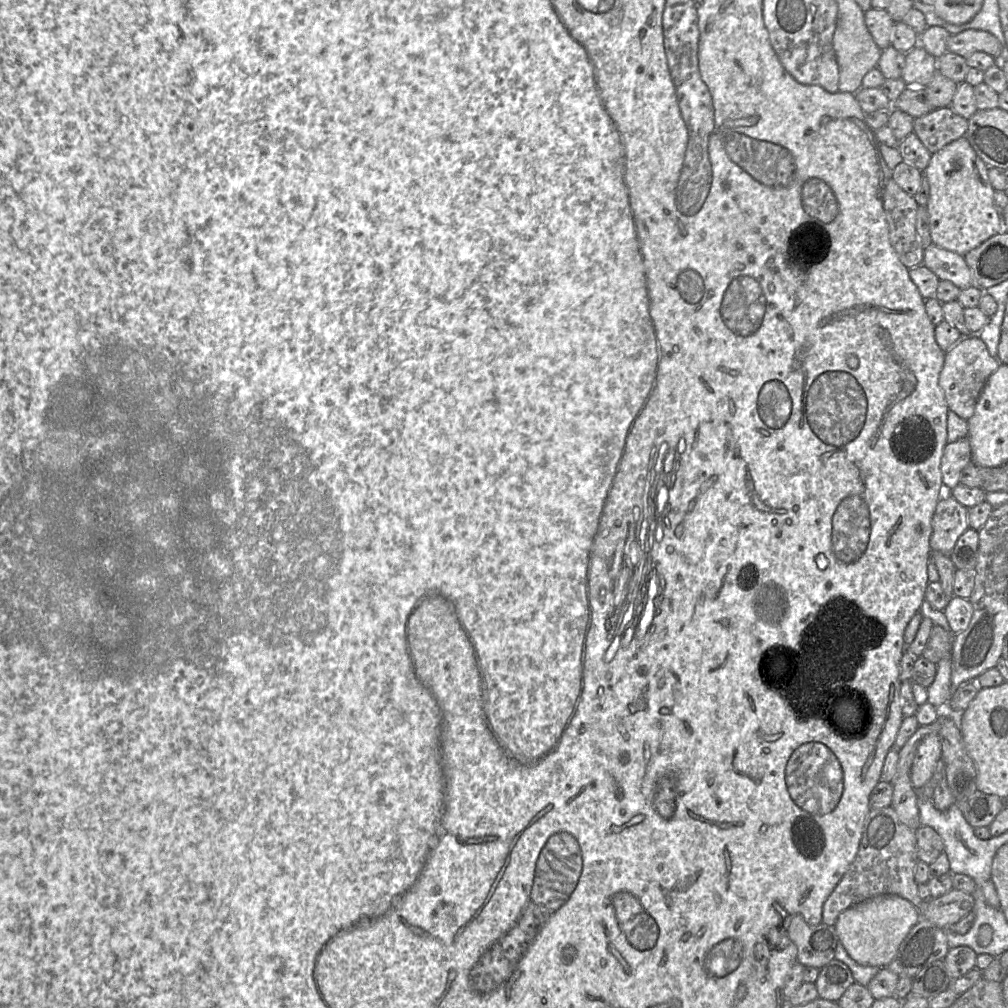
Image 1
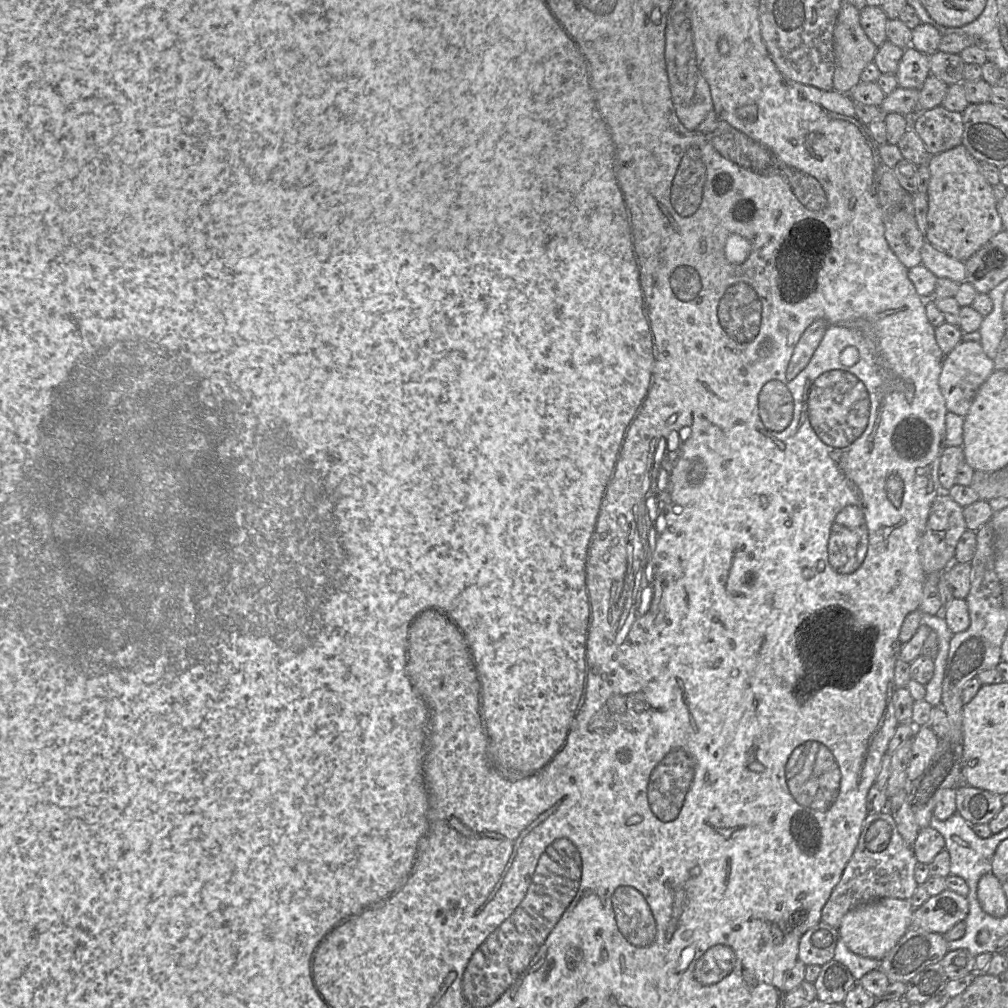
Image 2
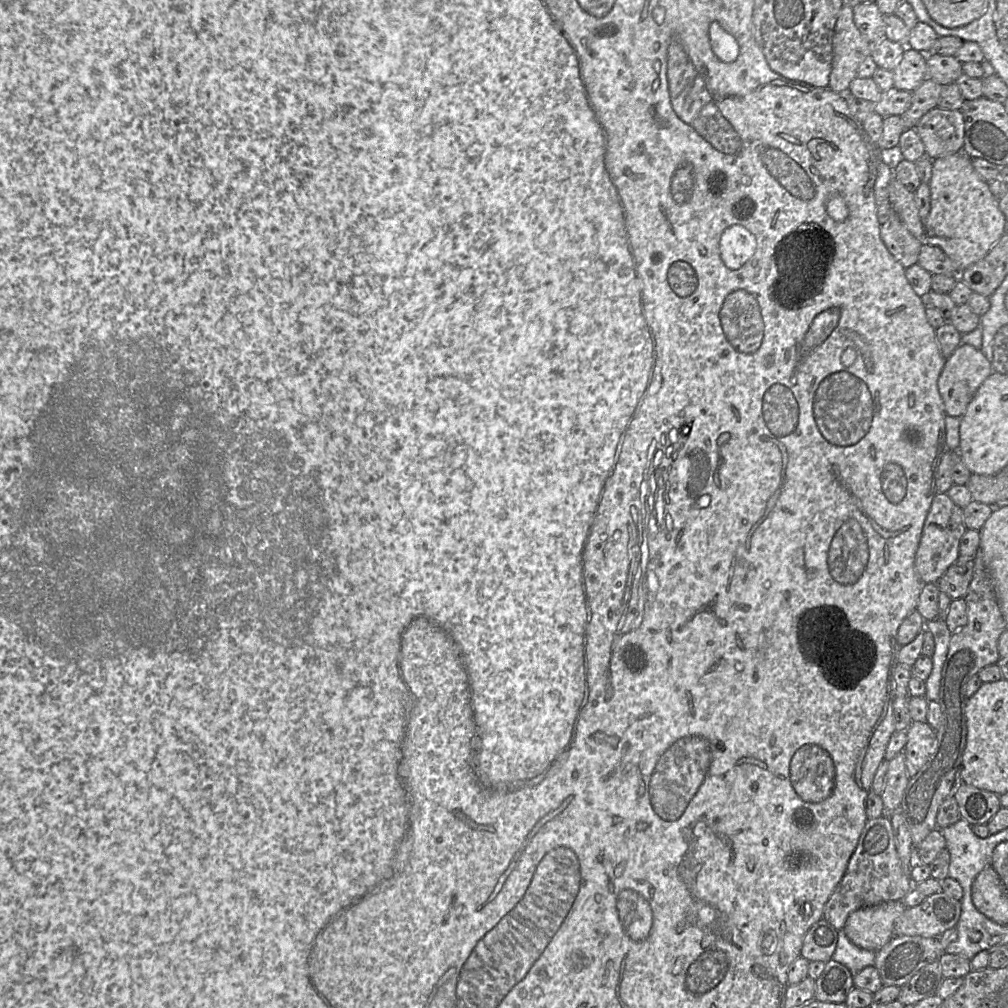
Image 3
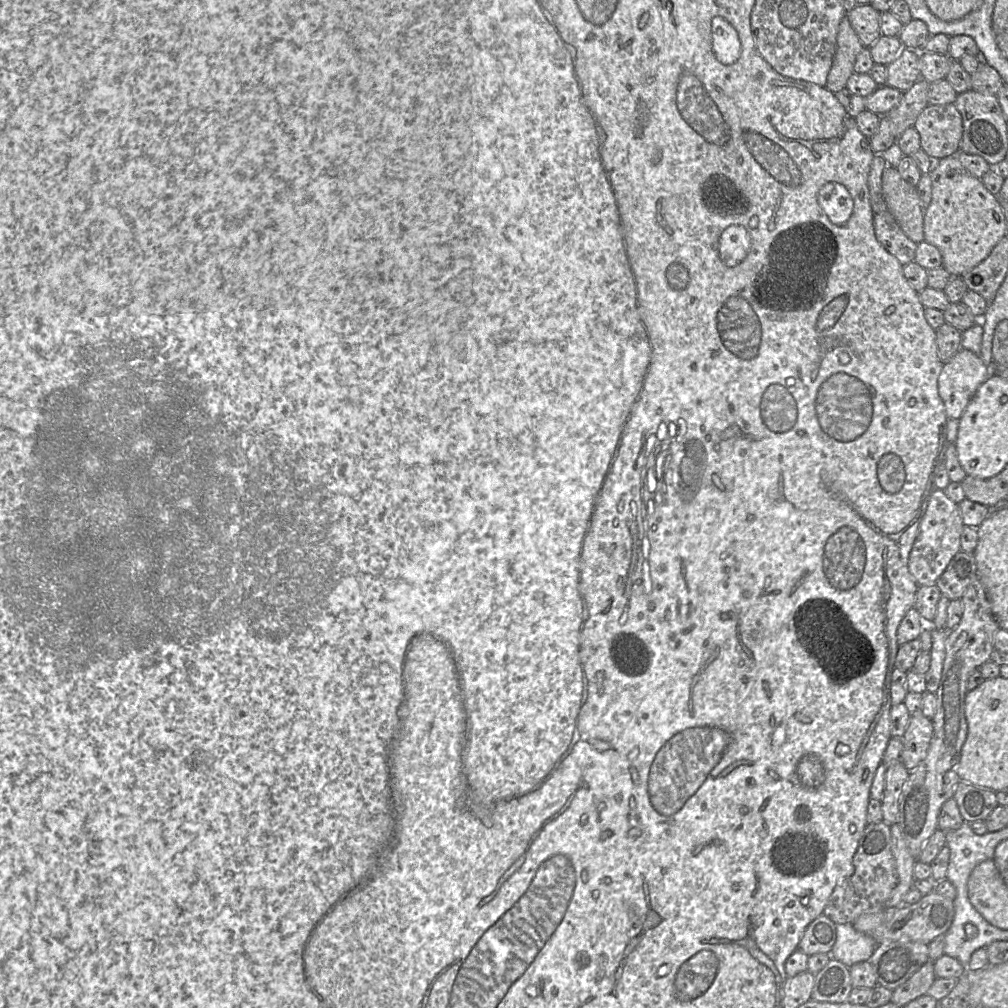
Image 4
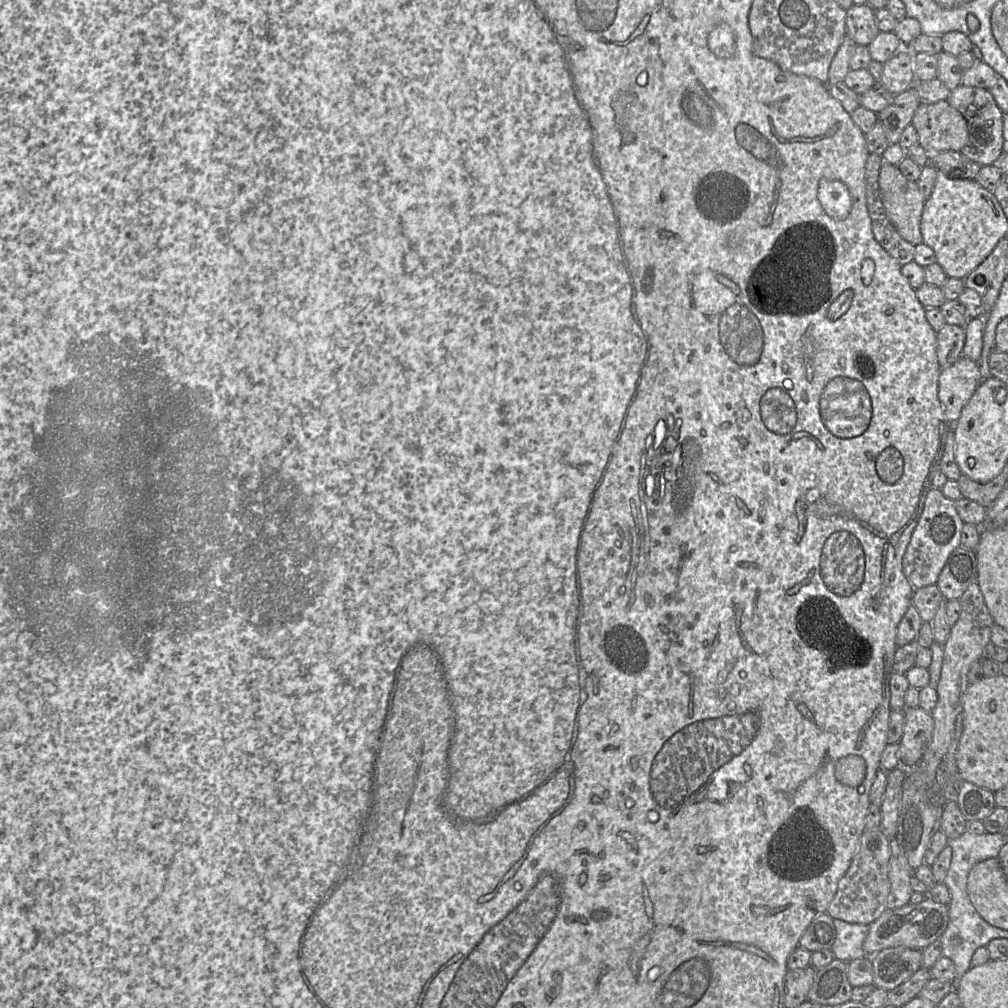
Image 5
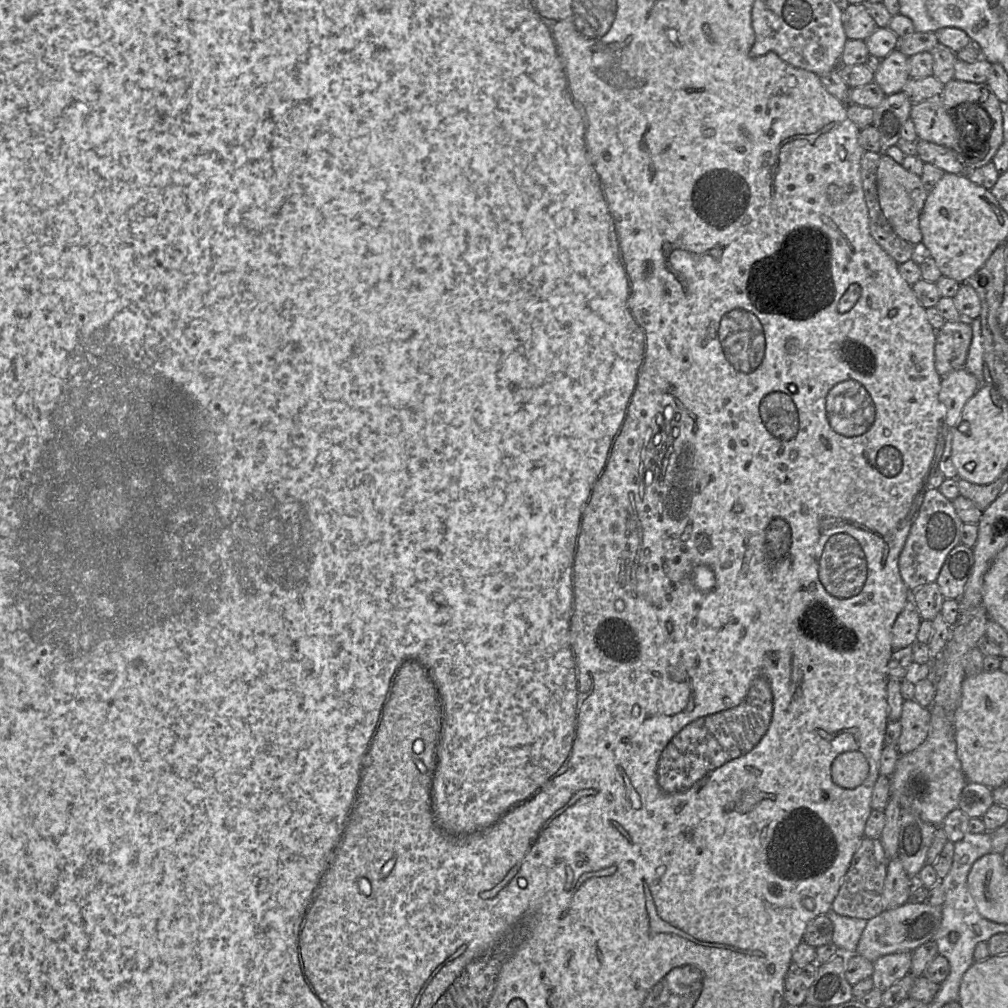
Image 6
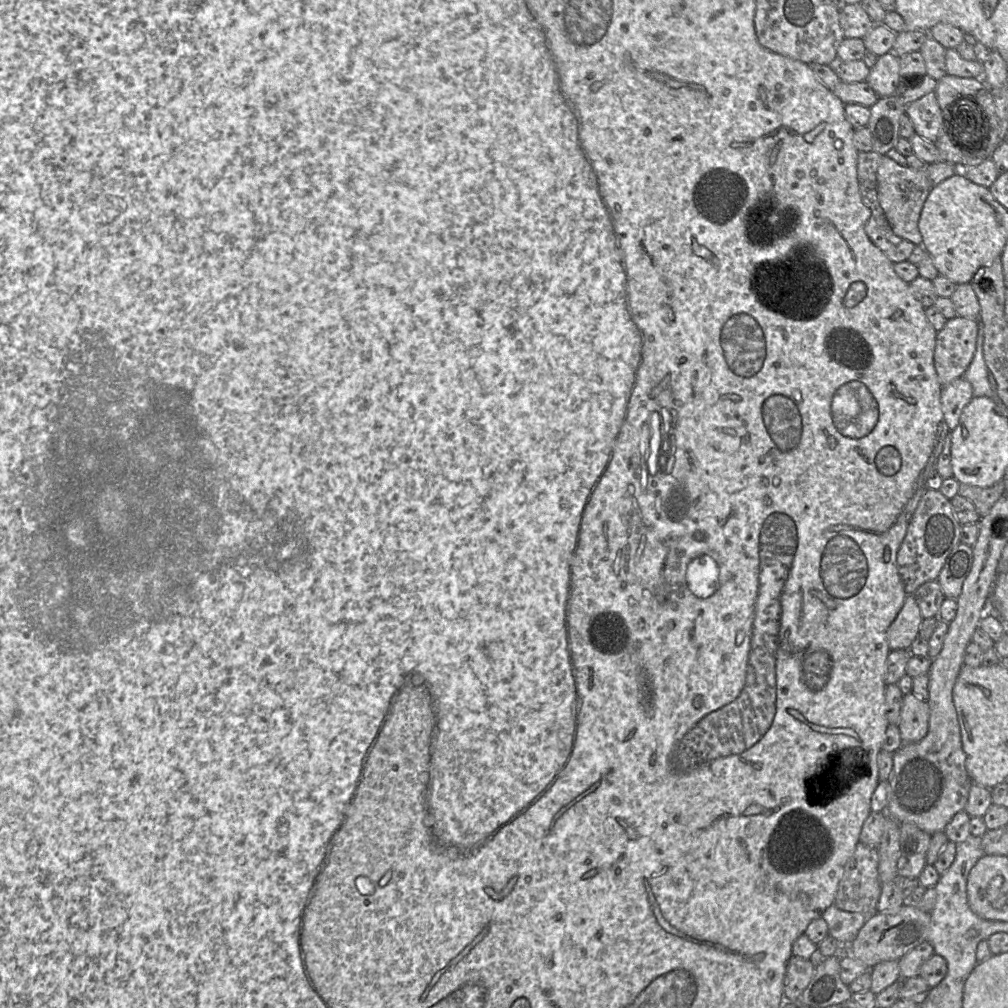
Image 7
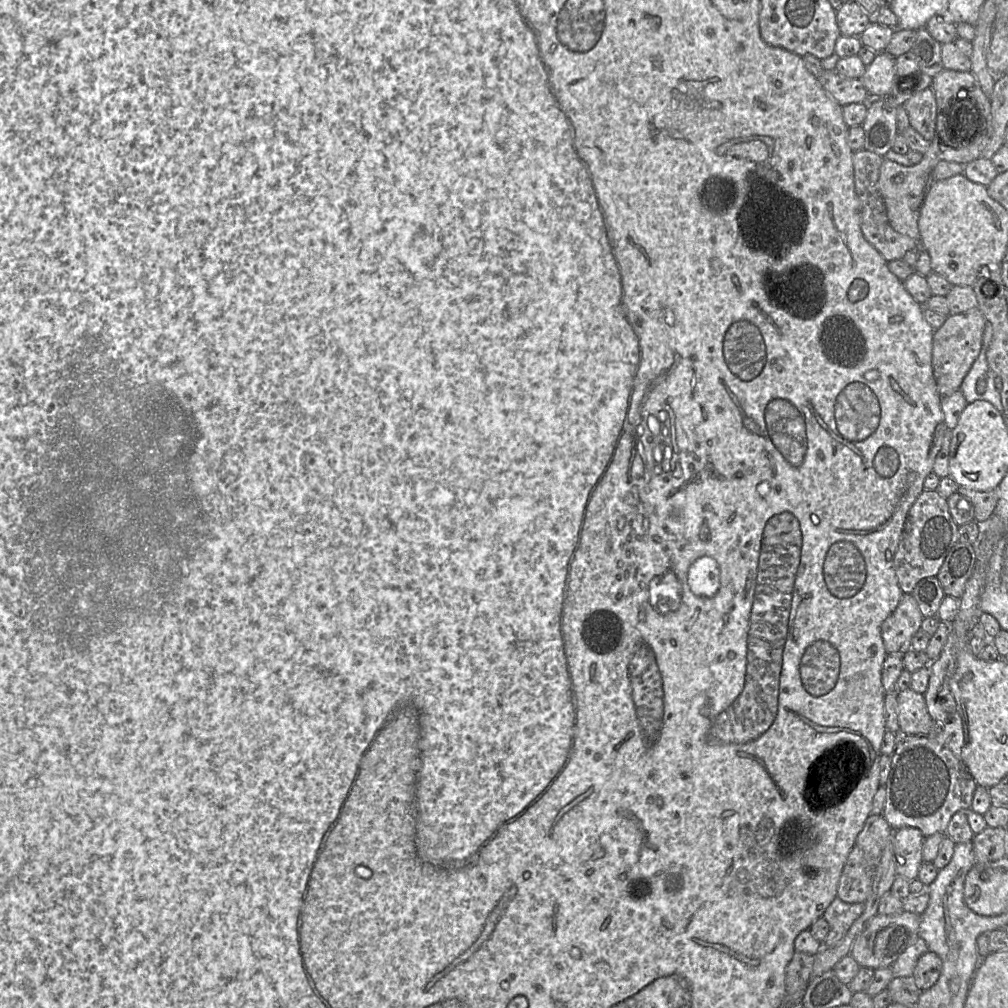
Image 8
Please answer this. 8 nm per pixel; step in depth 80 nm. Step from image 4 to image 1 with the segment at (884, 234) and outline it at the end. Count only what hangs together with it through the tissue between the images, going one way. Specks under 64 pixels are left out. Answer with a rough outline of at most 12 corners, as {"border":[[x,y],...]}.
{"border":[[890,178],[883,208],[890,242],[912,269],[923,264],[918,204]]}

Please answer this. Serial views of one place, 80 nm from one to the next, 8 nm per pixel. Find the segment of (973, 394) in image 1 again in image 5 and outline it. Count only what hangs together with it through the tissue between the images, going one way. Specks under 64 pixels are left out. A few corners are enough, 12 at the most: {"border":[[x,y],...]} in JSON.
{"border":[[965,356],[941,370],[938,398],[949,422],[982,381]]}

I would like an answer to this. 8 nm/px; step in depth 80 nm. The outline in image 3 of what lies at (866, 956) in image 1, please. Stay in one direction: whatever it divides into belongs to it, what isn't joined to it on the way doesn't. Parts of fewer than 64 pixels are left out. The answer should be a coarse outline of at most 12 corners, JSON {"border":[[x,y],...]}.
{"border":[[898,900],[849,914],[843,931],[878,951],[895,936]]}

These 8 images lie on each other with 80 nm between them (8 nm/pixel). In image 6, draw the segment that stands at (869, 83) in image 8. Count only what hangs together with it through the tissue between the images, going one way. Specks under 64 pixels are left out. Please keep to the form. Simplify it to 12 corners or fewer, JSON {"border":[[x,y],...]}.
{"border":[[897,49],[880,61],[874,82],[886,96],[902,91],[909,57]]}

